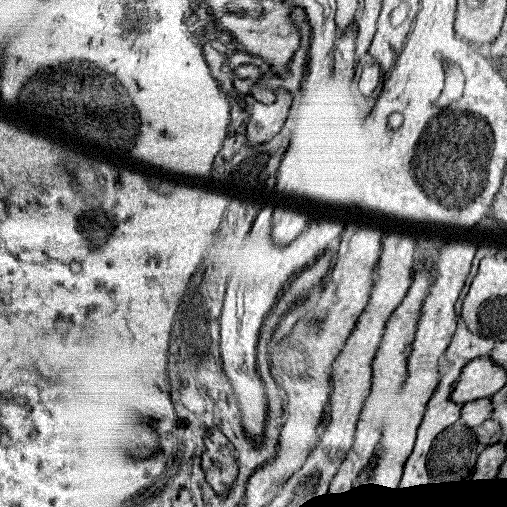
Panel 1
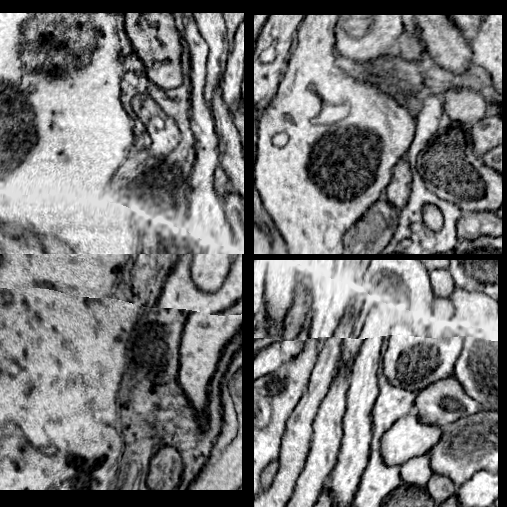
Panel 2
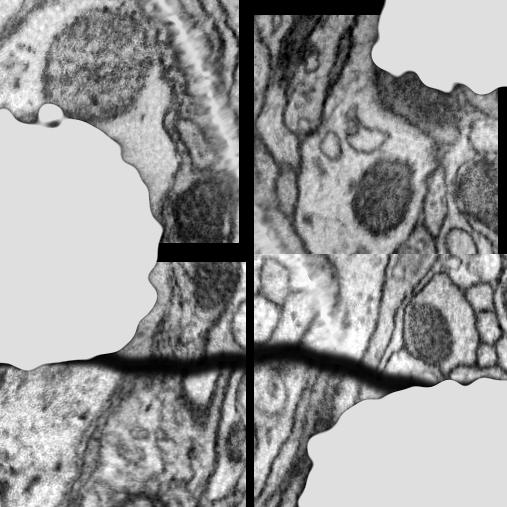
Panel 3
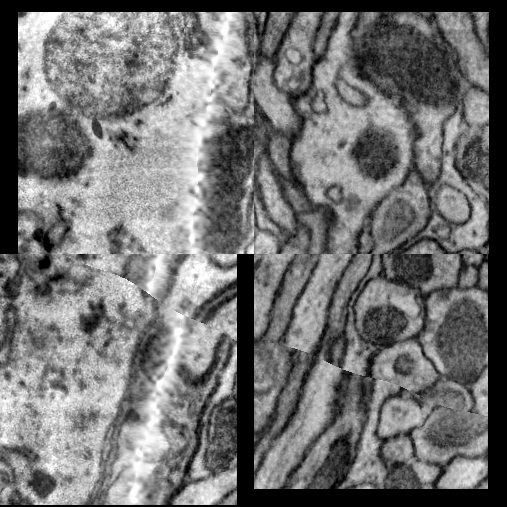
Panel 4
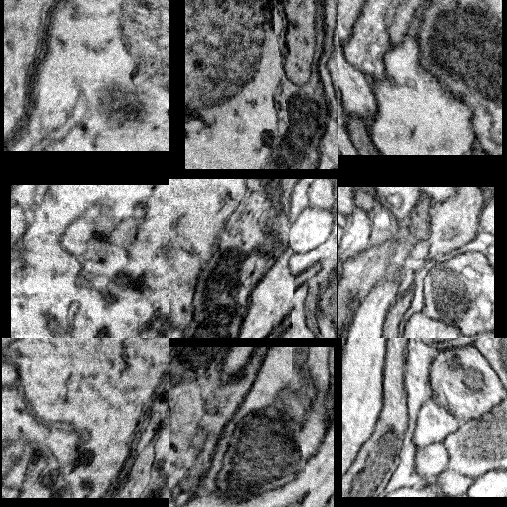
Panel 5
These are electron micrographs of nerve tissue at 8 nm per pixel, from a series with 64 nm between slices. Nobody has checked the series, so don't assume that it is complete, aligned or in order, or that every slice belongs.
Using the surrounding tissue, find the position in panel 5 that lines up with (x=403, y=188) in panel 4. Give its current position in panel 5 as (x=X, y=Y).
(x=458, y=206)

